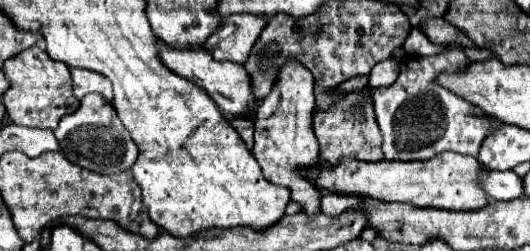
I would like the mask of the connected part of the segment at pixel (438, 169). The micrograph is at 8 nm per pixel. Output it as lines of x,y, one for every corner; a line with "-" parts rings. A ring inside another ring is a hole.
438,154
426,162
360,162
342,160
338,166
328,168
322,164
320,172
308,172
308,178
324,190
334,194
362,194
384,202
406,202
414,206
446,208
446,210
480,210
488,204
486,192
478,186
478,174
484,166
478,166
474,156
466,154

